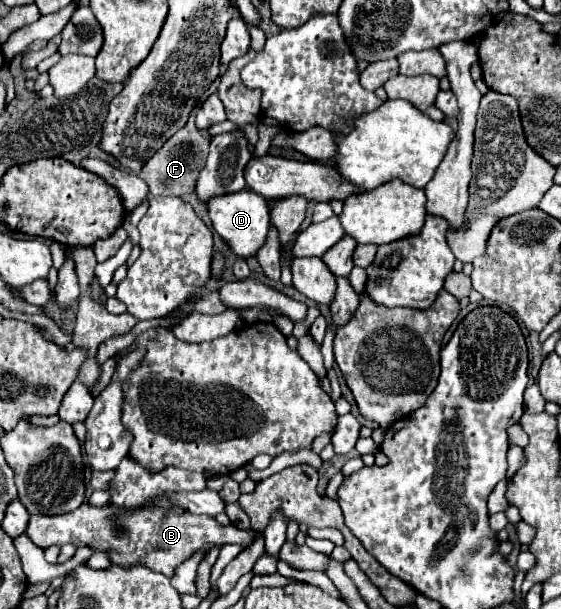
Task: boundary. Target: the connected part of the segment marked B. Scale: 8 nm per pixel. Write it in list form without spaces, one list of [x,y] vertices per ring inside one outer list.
[[[82,503],[76,511],[68,515],[56,515],[56,517],[30,517],[26,535],[42,549],[50,545],[64,545],[64,543],[76,543],[92,545],[98,551],[108,551],[112,561],[116,565],[146,565],[152,571],[164,573],[166,577],[172,577],[174,569],[186,561],[194,551],[198,549],[210,549],[212,545],[226,545],[226,543],[238,543],[238,545],[250,545],[252,537],[248,531],[228,525],[222,527],[212,517],[204,515],[170,515],[166,509],[138,509],[138,511],[118,511],[110,505],[104,507],[92,507],[88,503]]]

